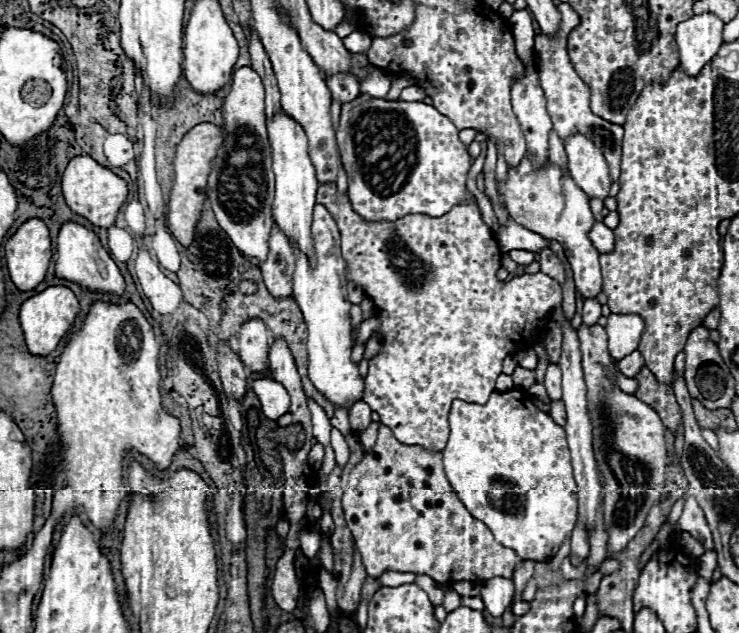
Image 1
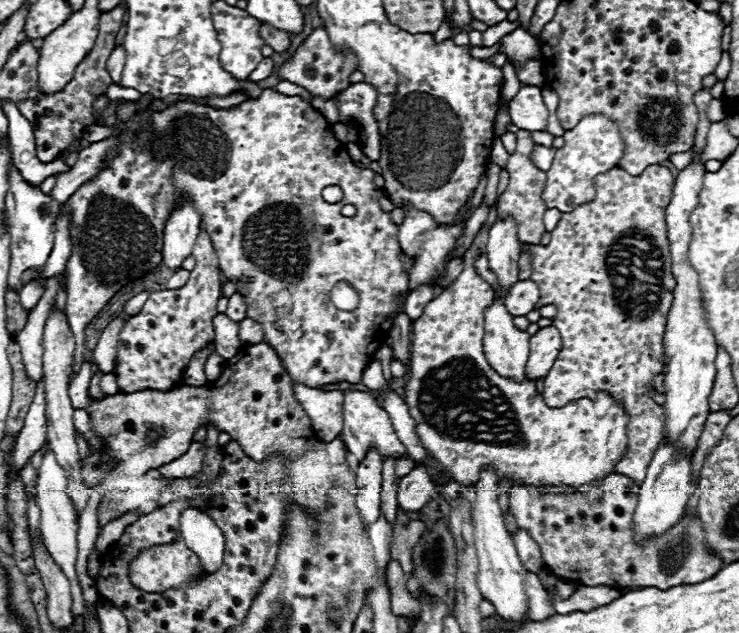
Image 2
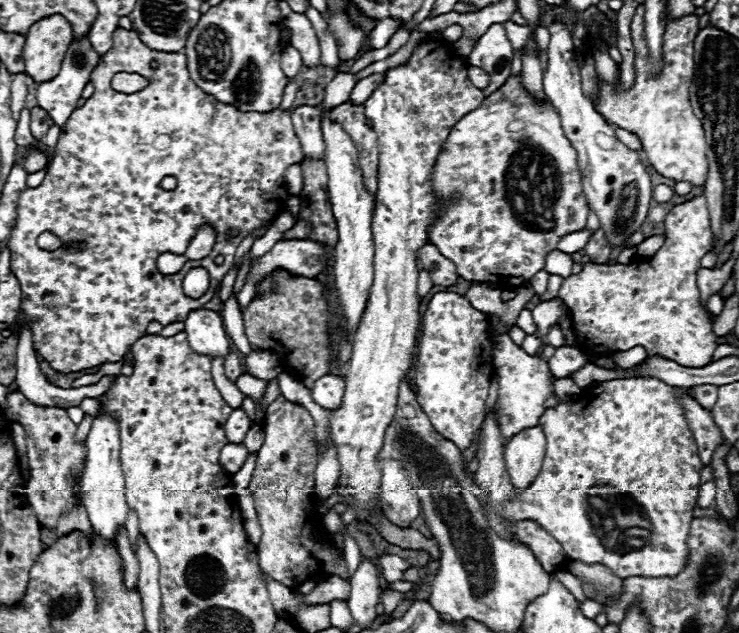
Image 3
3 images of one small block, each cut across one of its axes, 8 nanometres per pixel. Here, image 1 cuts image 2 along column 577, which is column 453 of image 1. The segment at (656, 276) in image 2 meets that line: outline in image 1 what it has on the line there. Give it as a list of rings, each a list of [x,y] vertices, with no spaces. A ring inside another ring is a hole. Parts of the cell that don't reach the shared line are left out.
[[[324,184],[318,188],[318,194],[316,194],[316,202],[318,204],[324,204],[330,214],[334,216],[334,220],[338,222],[338,228],[340,228],[340,234],[342,234],[342,256],[346,258],[346,262],[350,264],[350,270],[348,270],[348,280],[360,284],[366,292],[366,296],[372,298],[372,302],[376,304],[378,308],[378,318],[380,318],[380,328],[376,330],[376,334],[380,336],[382,340],[382,350],[370,358],[368,362],[368,374],[366,374],[366,390],[364,390],[364,402],[380,414],[380,422],[384,426],[388,426],[394,436],[404,442],[404,444],[418,444],[418,446],[424,446],[428,450],[436,450],[436,452],[442,452],[444,446],[446,446],[446,440],[448,440],[448,432],[446,432],[446,418],[448,418],[448,408],[450,408],[450,402],[454,398],[458,400],[466,400],[466,402],[488,402],[488,396],[494,392],[494,382],[498,378],[498,374],[502,372],[502,360],[508,356],[508,354],[514,354],[516,350],[520,348],[528,348],[532,346],[530,342],[534,342],[534,336],[538,336],[538,328],[542,330],[546,326],[546,316],[548,316],[548,310],[552,310],[554,306],[562,304],[562,288],[560,284],[538,272],[538,274],[524,274],[524,276],[514,276],[508,280],[508,284],[502,284],[498,278],[496,278],[496,270],[500,268],[500,248],[498,242],[494,240],[490,228],[482,222],[482,216],[480,216],[480,210],[478,210],[478,204],[472,202],[472,204],[462,204],[462,206],[454,206],[448,214],[444,214],[442,218],[430,218],[430,216],[406,216],[398,222],[364,222],[350,206],[348,202],[348,196],[342,196],[338,198],[336,196],[336,184]]]

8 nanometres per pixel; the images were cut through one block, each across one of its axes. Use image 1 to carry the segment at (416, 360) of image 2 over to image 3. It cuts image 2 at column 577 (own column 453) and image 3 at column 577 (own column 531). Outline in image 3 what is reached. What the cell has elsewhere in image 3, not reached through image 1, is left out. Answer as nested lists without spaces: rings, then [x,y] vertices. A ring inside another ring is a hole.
[[[626,378],[626,380],[608,380],[600,382],[594,388],[584,390],[580,395],[580,400],[576,402],[560,402],[554,408],[548,408],[540,416],[540,426],[544,430],[546,442],[548,442],[548,452],[542,462],[542,468],[534,482],[526,488],[516,492],[516,496],[504,504],[504,516],[510,522],[518,520],[534,520],[536,524],[544,526],[548,534],[552,534],[560,546],[566,550],[566,554],[572,560],[582,560],[586,564],[604,564],[608,566],[616,576],[620,578],[630,578],[630,576],[646,576],[646,578],[656,578],[656,576],[676,576],[688,556],[688,546],[686,538],[690,532],[690,522],[694,518],[694,500],[698,498],[698,486],[700,486],[700,472],[704,468],[700,456],[698,456],[698,446],[694,440],[694,434],[688,426],[688,420],[684,416],[684,408],[678,402],[678,396],[674,392],[676,388],[658,380],[658,378]]]

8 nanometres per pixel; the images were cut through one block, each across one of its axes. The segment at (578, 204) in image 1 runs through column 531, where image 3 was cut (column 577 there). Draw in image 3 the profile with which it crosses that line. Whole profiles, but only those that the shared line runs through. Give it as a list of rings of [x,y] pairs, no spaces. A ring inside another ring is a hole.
[[[516,74],[516,76],[510,76],[508,82],[504,82],[504,86],[500,86],[500,90],[492,92],[480,108],[476,108],[474,112],[470,112],[468,116],[464,116],[456,126],[454,130],[448,134],[448,140],[446,140],[446,148],[444,152],[438,156],[438,164],[434,168],[434,174],[432,174],[432,182],[434,182],[434,188],[436,188],[436,194],[440,196],[448,196],[452,192],[460,192],[462,194],[462,200],[458,204],[450,204],[446,206],[446,212],[444,216],[428,230],[428,240],[448,258],[456,264],[456,272],[458,276],[462,276],[464,280],[470,280],[470,282],[492,282],[492,284],[502,284],[502,286],[520,286],[520,284],[526,284],[538,270],[544,268],[544,258],[556,250],[558,242],[562,236],[570,234],[570,232],[576,232],[576,230],[582,230],[586,226],[586,218],[588,218],[588,200],[584,196],[584,190],[582,190],[582,176],[580,176],[580,166],[578,166],[578,156],[576,156],[576,150],[570,146],[564,130],[562,130],[562,122],[560,122],[560,114],[556,112],[556,108],[550,104],[550,100],[546,102],[536,102],[528,92],[526,88],[522,86],[522,74]]]

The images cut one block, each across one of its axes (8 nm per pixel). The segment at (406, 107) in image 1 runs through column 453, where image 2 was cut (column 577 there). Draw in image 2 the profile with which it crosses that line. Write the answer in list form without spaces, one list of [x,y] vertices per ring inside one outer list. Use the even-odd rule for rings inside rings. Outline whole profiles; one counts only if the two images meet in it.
[[[604,114],[584,116],[572,130],[564,132],[564,146],[556,150],[554,162],[546,172],[546,186],[542,190],[542,200],[548,208],[556,208],[562,214],[574,212],[578,206],[592,202],[596,186],[594,178],[612,168],[618,168],[624,156],[624,140],[620,136],[618,124]]]

